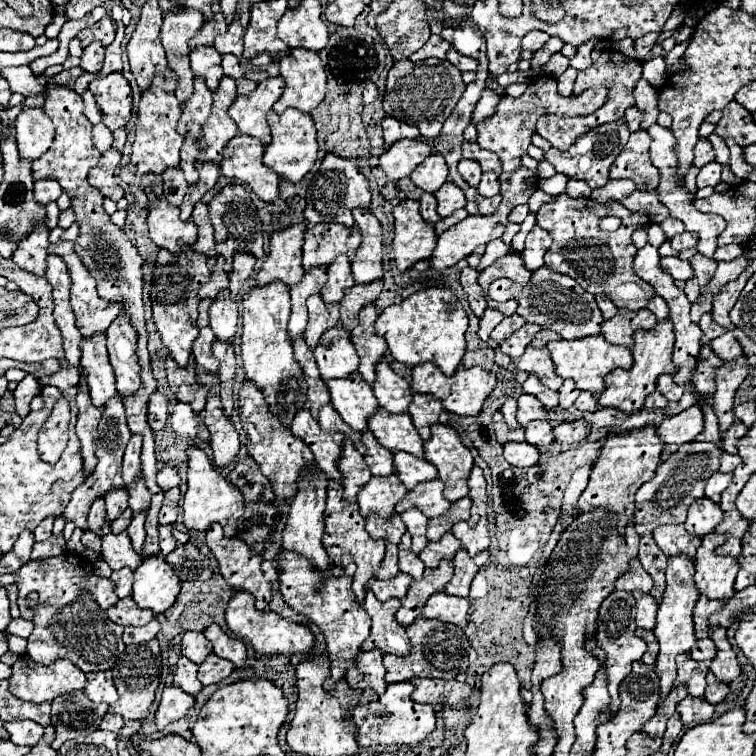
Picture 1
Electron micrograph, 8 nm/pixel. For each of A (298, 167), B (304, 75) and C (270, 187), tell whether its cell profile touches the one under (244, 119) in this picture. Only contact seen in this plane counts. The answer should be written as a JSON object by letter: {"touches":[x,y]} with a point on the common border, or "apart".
{"A":{"touches":[269,127]},"B":{"touches":[281,93]},"C":{"touches":[253,137]}}

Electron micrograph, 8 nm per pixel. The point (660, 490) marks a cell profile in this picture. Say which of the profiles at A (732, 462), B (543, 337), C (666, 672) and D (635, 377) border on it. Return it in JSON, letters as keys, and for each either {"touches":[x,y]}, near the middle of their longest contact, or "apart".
{"A":{"touches":[719,459]},"B":"apart","C":{"touches":[665,579]},"D":"apart"}

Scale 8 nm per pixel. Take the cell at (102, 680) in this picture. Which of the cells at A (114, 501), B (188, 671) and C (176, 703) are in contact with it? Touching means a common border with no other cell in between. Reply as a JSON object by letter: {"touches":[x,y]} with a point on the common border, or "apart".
{"A":"apart","B":"apart","C":"apart"}

